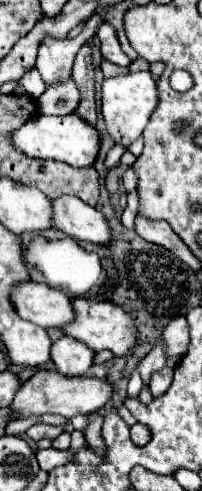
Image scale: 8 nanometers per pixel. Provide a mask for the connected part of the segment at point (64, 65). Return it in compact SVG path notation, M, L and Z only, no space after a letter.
M91 16L87 20L87 24L83 26L81 34L73 40L55 40L55 38L43 38L39 52L37 52L37 64L35 68L41 72L41 78L47 86L51 86L53 82L65 80L71 76L71 68L73 68L73 60L77 50L95 36L97 28L103 24L105 20L101 16Z

